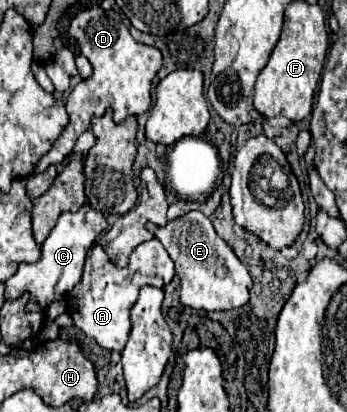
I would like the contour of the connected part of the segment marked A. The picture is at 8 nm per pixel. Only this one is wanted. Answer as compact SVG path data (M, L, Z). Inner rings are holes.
M152 238L138 245L130 256L130 266L128 268L118 268L114 266L108 258L106 252L94 244L88 250L86 266L82 280L74 286L74 290L66 296L66 306L72 314L74 324L92 340L96 340L102 348L106 350L122 350L128 342L130 334L130 308L134 306L138 298L138 290L142 286L156 286L164 288L175 276L174 264L160 244L160 240ZM156 270L156 274L150 274Z

